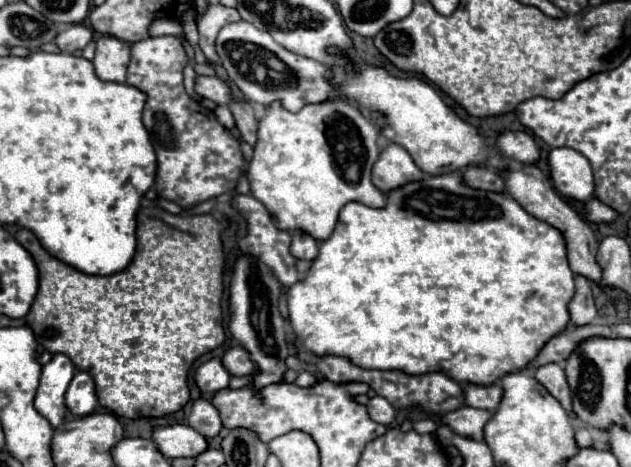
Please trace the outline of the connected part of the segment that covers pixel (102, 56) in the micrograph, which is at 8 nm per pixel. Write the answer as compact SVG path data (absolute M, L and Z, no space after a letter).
M99 37L93 67L99 79L125 83L129 65L129 43L113 37Z

